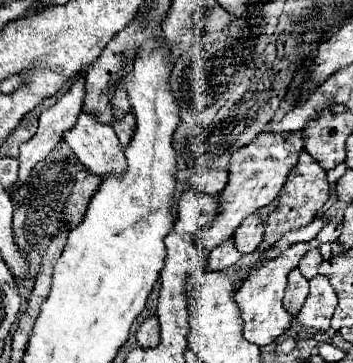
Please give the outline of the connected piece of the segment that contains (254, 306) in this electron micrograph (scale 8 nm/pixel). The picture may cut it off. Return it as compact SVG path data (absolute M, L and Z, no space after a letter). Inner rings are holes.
M298 242L294 246L288 246L280 256L270 258L270 260L260 260L258 266L254 266L248 274L248 278L242 282L242 286L236 292L236 302L242 310L242 320L244 320L244 338L252 344L264 346L274 342L288 326L290 326L290 314L282 308L282 296L286 288L286 276L292 268L298 266L300 258L310 250L312 246Z

